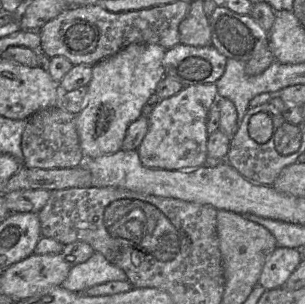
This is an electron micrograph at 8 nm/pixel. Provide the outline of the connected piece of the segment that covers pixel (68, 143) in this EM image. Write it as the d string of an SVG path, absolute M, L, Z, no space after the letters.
M53 107L40 111L26 119L21 138L23 165L35 169L73 168L84 162L76 128L76 115Z

